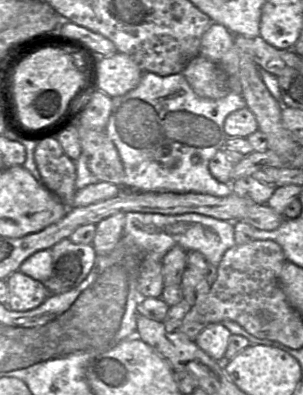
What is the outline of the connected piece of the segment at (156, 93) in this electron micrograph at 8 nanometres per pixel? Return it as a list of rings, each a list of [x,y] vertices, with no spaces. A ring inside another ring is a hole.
[[[144,72],[133,90],[112,98],[105,128],[124,167],[121,188],[137,192],[198,193],[218,197],[232,194],[232,182],[217,181],[208,166],[216,152],[226,146],[225,118],[246,106],[242,94],[234,92],[218,100],[198,96],[182,73],[160,76]]]

